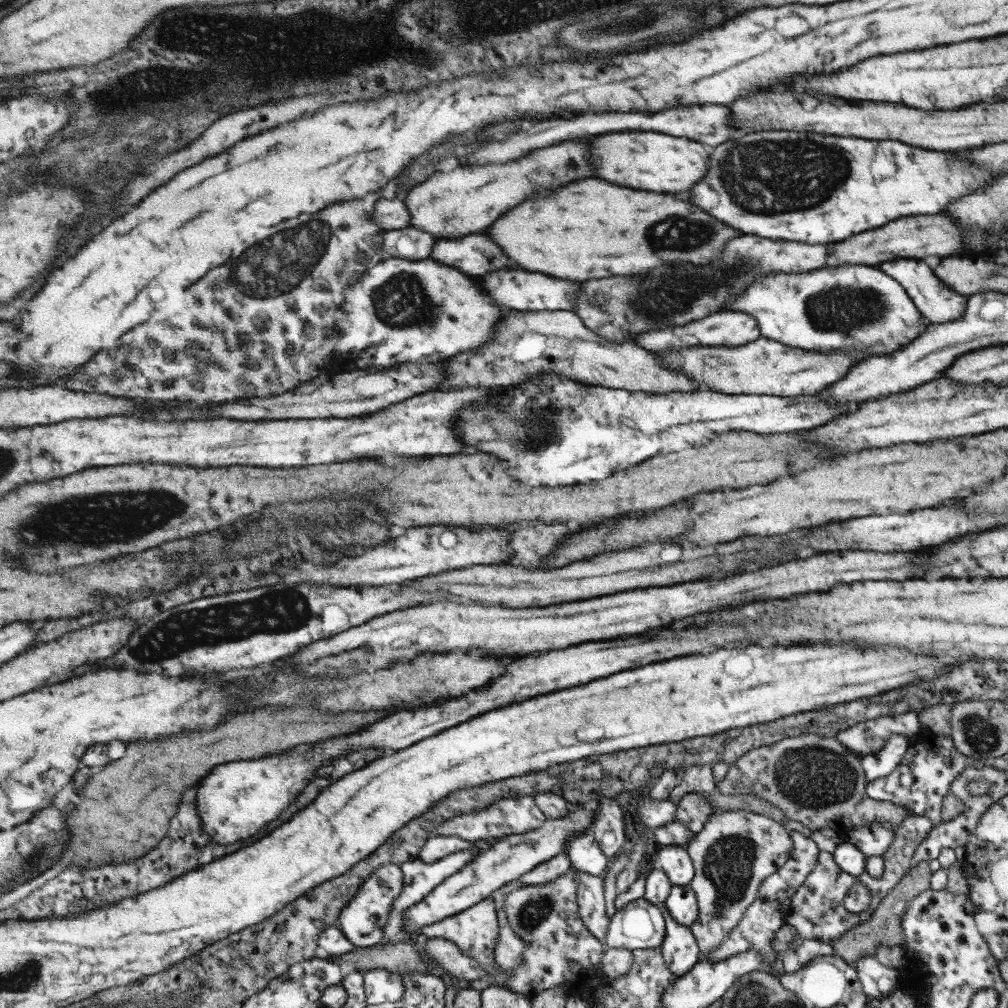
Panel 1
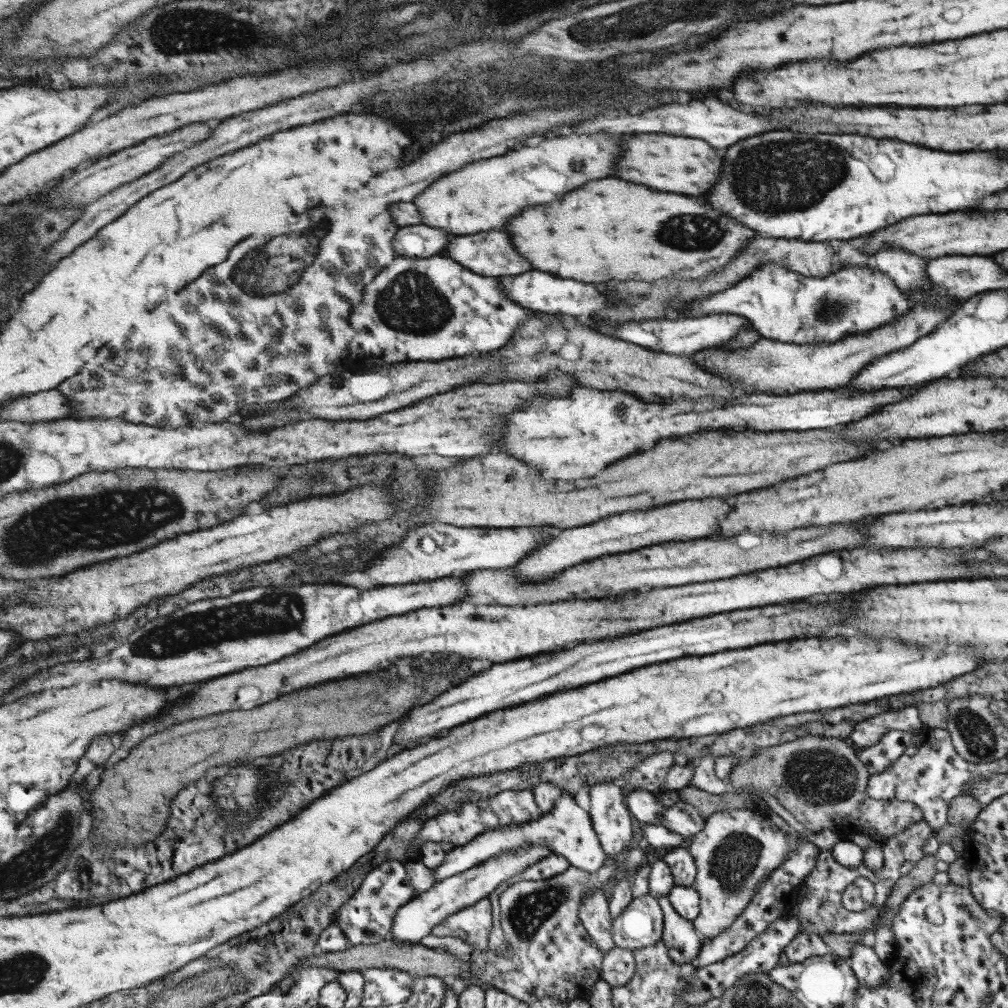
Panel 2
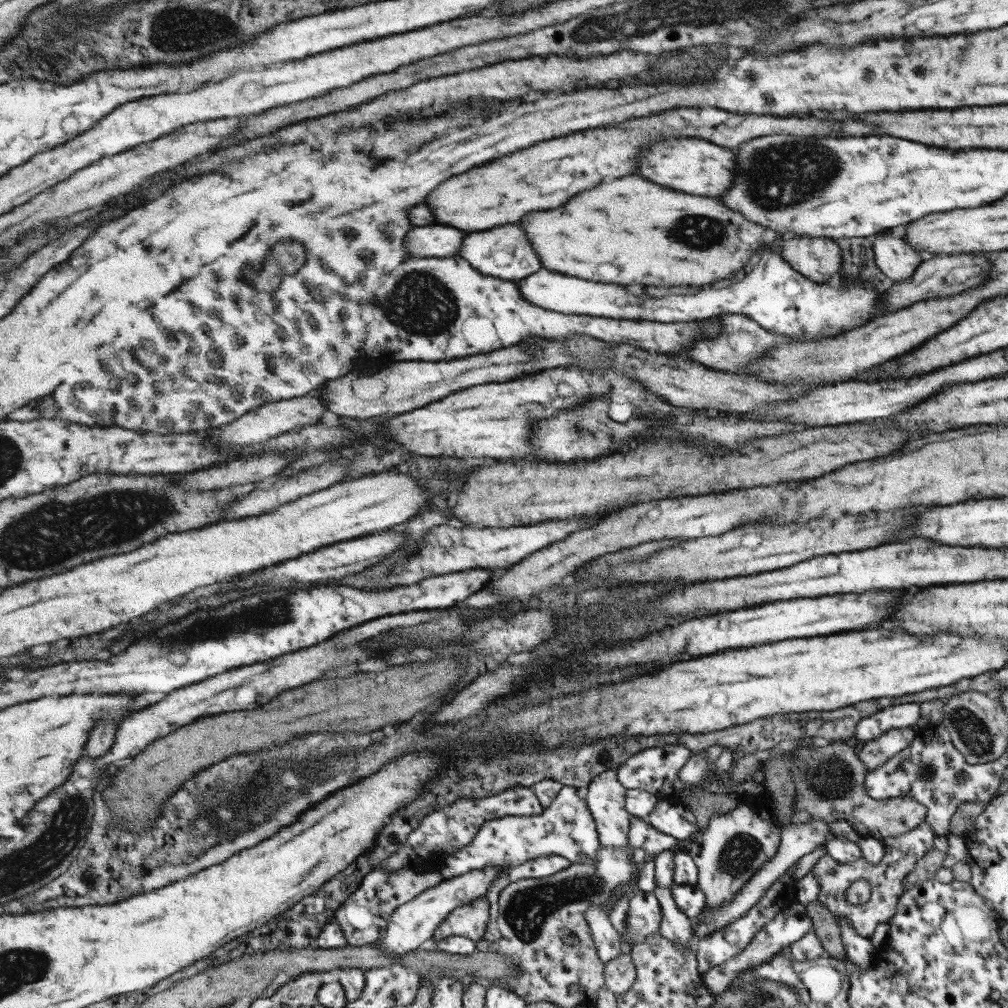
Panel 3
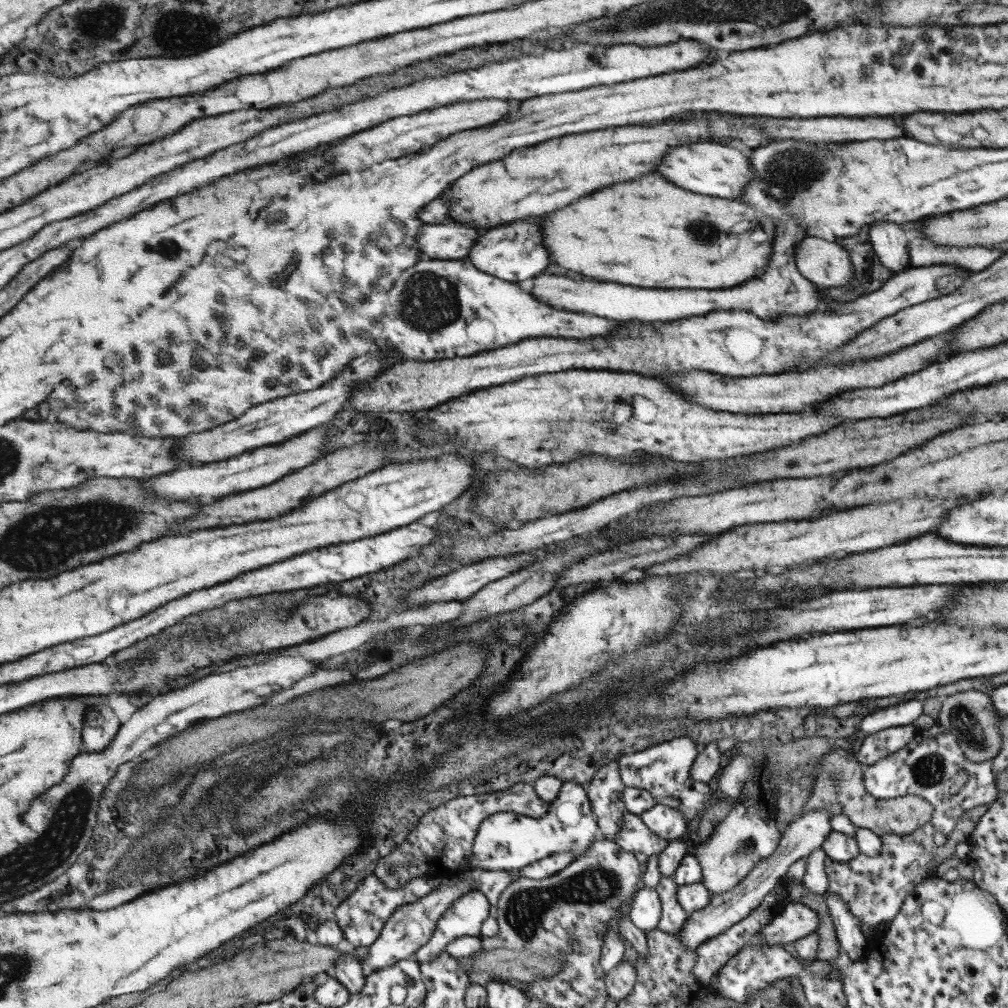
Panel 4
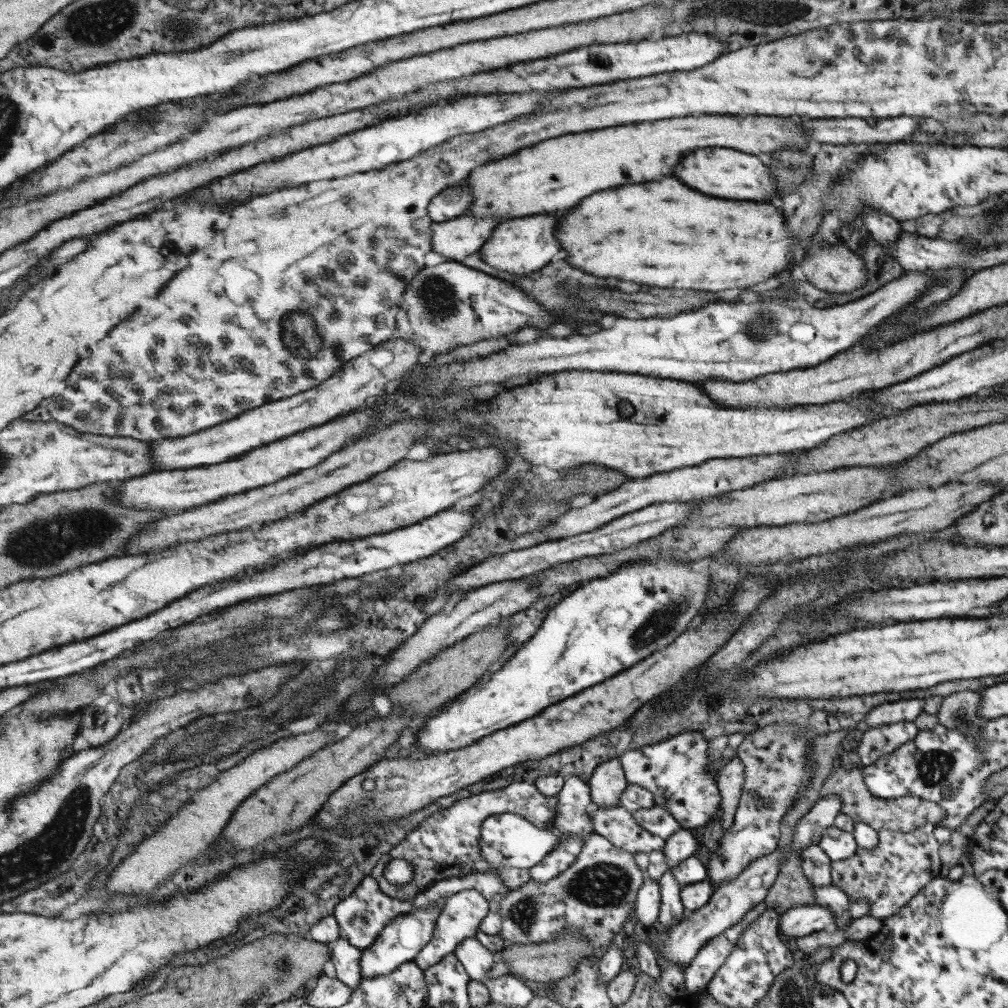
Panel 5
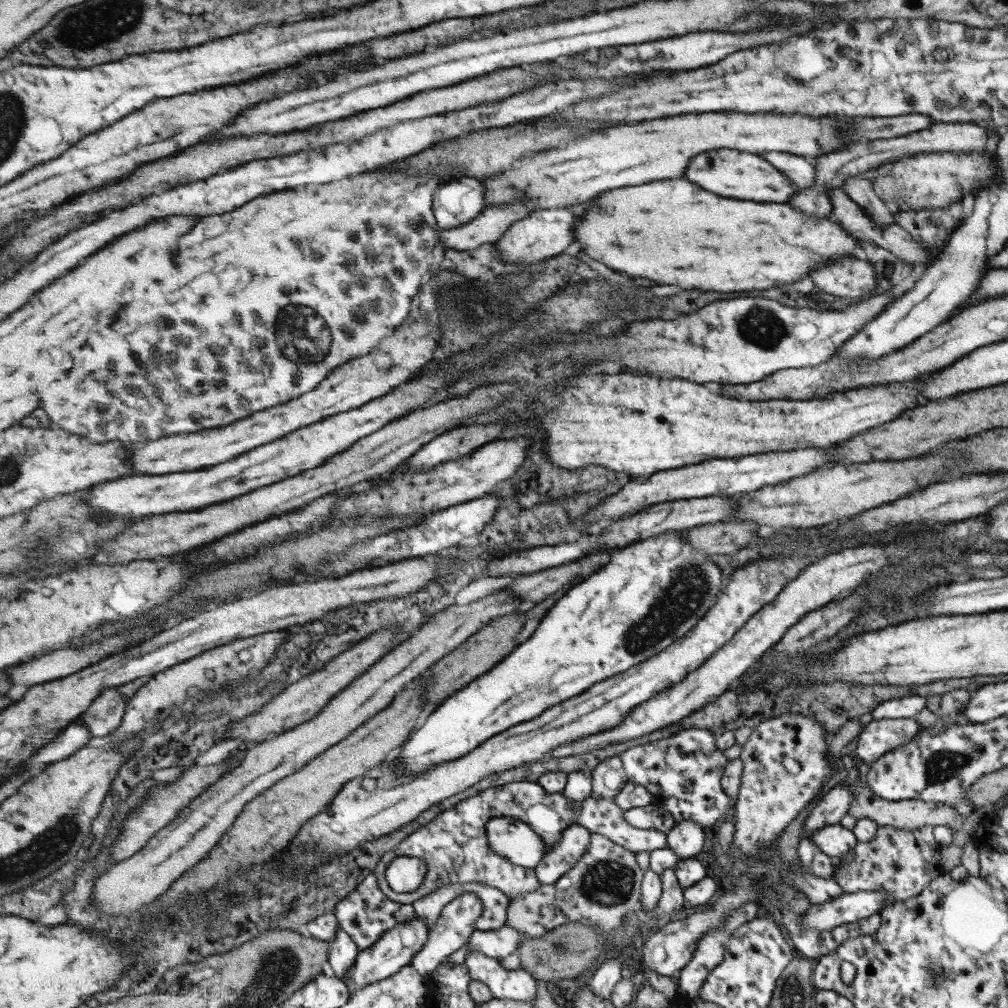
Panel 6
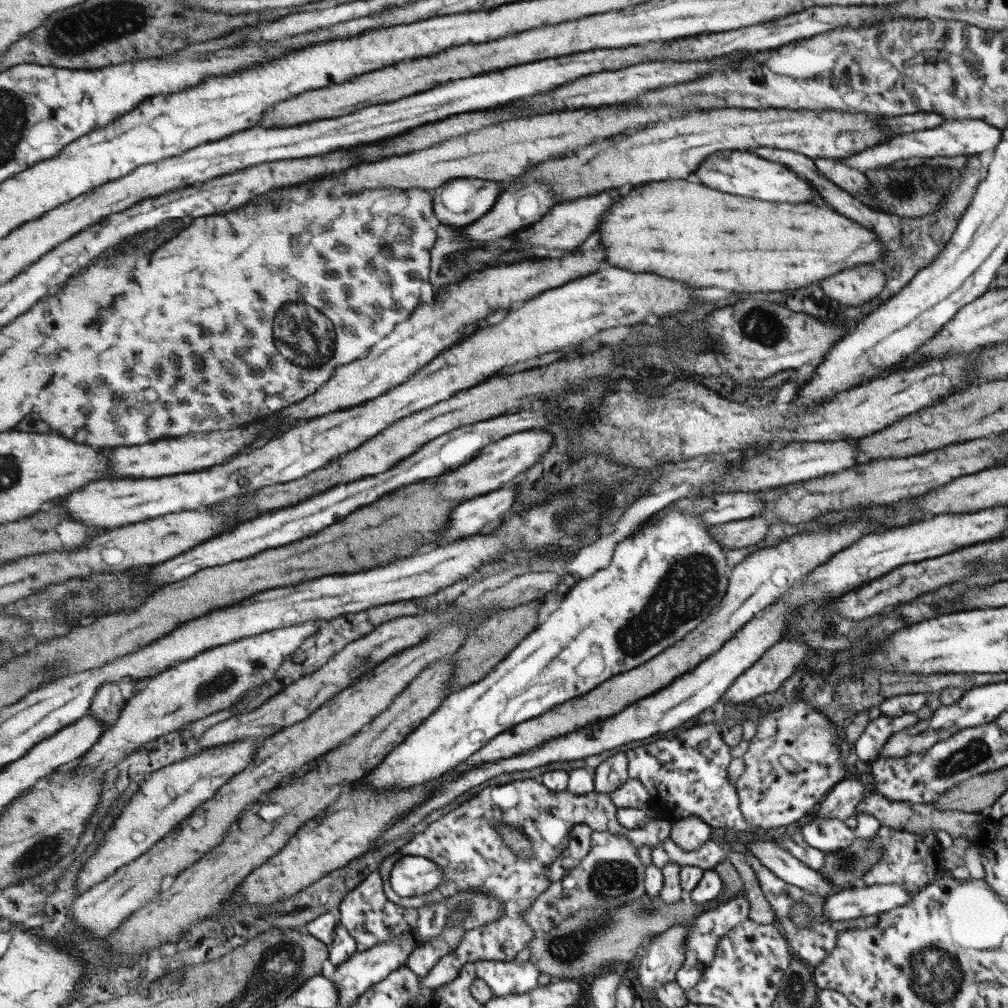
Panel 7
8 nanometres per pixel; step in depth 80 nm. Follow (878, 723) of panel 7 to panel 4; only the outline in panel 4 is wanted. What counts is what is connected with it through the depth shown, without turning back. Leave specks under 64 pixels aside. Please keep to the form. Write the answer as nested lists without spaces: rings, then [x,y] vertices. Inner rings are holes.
[[[911,724],[892,726],[873,734],[861,737],[861,746],[854,755],[856,762],[862,766],[873,765],[886,755],[897,752],[913,739],[917,728]]]

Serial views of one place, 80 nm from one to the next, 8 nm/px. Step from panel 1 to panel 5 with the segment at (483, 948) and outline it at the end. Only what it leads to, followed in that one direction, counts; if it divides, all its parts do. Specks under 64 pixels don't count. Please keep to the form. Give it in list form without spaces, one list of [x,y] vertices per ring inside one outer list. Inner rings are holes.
[[[469,889],[458,892],[448,897],[446,905],[443,907],[440,918],[434,930],[433,938],[423,947],[423,950],[414,958],[415,964],[424,972],[427,968],[441,963],[448,954],[454,953],[455,949],[465,939],[473,938],[480,932],[483,919],[489,914],[490,902],[478,890]]]

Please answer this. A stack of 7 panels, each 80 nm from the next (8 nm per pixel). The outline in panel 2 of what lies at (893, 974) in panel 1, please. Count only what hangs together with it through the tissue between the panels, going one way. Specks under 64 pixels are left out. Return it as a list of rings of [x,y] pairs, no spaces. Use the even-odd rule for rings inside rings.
[[[858,942],[852,946],[852,953],[847,962],[856,981],[863,986],[874,989],[878,982],[888,976],[890,978],[890,970],[887,970],[885,963],[880,962],[874,950]]]

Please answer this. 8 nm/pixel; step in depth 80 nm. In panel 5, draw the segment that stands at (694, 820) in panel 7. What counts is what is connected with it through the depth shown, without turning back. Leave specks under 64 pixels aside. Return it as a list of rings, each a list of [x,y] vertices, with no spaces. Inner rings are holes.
[[[679,828],[664,840],[661,851],[669,870],[687,857],[693,857],[696,850],[702,850],[697,838],[696,830]]]

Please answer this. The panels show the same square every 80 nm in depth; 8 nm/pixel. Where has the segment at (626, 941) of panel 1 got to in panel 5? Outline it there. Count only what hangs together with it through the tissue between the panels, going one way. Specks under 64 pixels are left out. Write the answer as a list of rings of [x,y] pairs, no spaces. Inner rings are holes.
[[[645,873],[642,885],[636,892],[633,914],[638,929],[651,926],[658,918],[660,905],[659,887],[655,880],[651,880]]]

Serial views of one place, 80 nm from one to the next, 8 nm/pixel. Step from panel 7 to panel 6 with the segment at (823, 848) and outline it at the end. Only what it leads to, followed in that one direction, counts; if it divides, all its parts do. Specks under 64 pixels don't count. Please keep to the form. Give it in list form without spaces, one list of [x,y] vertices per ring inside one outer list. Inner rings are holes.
[[[838,823],[825,825],[813,831],[809,840],[831,859],[847,854],[857,843],[852,832]]]

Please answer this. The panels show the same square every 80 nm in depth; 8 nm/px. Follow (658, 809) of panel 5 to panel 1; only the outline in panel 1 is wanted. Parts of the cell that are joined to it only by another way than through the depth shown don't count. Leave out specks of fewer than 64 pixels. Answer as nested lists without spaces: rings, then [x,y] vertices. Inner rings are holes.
[[[687,793],[676,802],[673,822],[683,824],[693,835],[701,831],[702,824],[713,812],[714,810],[708,803],[706,795]]]

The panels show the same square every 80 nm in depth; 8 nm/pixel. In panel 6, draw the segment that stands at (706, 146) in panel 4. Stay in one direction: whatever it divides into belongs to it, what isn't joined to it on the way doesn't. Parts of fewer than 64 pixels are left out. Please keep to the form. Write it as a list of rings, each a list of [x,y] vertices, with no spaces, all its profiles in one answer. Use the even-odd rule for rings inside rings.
[[[709,150],[705,154],[697,154],[697,158],[691,158],[685,178],[689,182],[701,186],[707,192],[721,194],[723,198],[741,198],[741,200],[753,200],[753,202],[785,202],[791,196],[791,188],[771,164],[757,158],[755,154],[745,154],[737,150]]]

